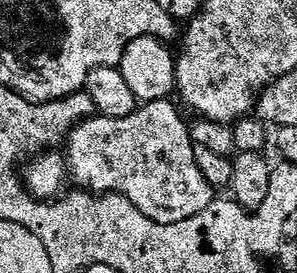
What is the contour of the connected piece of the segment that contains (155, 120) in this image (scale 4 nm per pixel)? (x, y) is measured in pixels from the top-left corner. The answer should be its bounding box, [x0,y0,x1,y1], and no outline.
[28,99,216,223]

